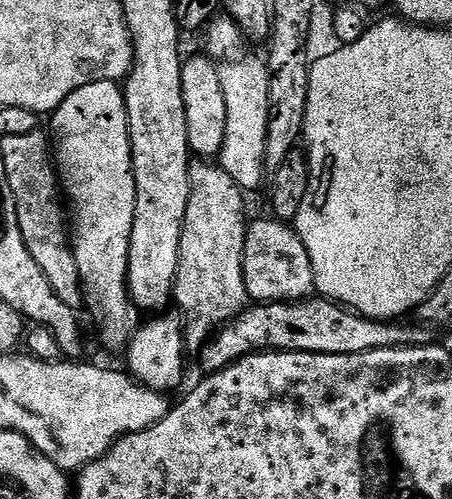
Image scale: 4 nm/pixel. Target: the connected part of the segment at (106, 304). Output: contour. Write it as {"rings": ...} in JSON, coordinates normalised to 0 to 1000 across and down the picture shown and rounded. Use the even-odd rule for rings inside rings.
{"rings":[[[252,160],[179,172],[179,180],[162,180],[162,188],[153,188],[144,204],[135,204],[135,212],[122,218],[111,240],[113,257],[131,279],[131,291],[124,287],[117,297],[117,319],[131,375],[153,411],[153,473],[162,483],[168,541],[181,569],[188,617],[190,623],[201,623],[204,637],[219,647],[219,657],[228,663],[230,693],[272,701],[285,687],[285,595],[279,565],[299,419],[299,359],[290,347],[290,279],[281,269],[281,222],[270,174]]]}

